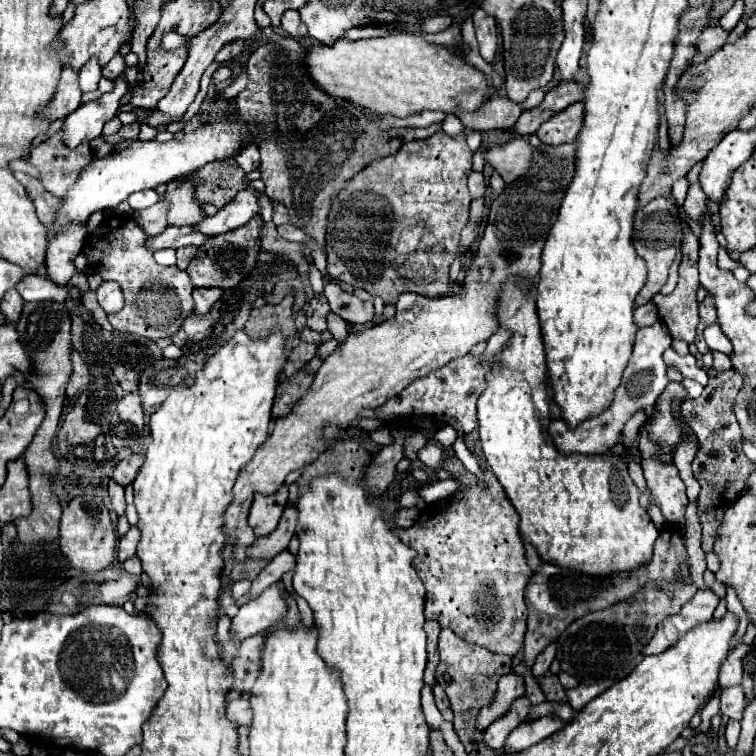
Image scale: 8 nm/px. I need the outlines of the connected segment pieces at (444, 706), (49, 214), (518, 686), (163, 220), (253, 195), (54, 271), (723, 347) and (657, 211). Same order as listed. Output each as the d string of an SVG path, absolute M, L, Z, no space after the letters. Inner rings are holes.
M435 684L435 686L433 686L433 694L435 694L435 704L437 704L439 712L443 714L443 718L445 718L445 720L453 720L453 712L451 712L451 708L449 708L449 700L447 700L447 696L445 696L443 686L441 686L441 684Z
M15 172L15 178L25 186L29 198L33 200L33 204L37 208L37 218L45 226L49 226L53 222L53 218L55 218L55 210L57 210L61 198L57 198L53 194L47 194L47 190L43 188L43 184L37 178L33 178L33 176L25 174L25 172Z
M519 674L503 676L499 680L491 706L483 706L483 710L479 710L477 714L477 730L485 730L491 722L503 718L503 714L507 714L507 710L511 708L511 702L521 698L523 694L525 694L525 688L523 688L523 678Z
M159 200L155 206L135 212L133 218L135 218L135 222L139 222L139 226L143 228L145 234L149 234L149 236L161 234L161 230L167 228L167 204Z
M247 188L247 190L241 190L227 206L217 210L217 214L207 216L207 218L203 218L203 222L197 222L193 226L201 234L215 236L215 234L223 234L223 232L229 232L229 230L243 226L257 212L259 212L257 192Z
M71 226L55 234L55 238L51 238L45 256L45 268L47 278L57 286L67 286L69 278L75 274L73 260L83 250L85 236L87 236L85 226Z
M711 324L707 330L705 330L705 342L711 350L719 350L723 354L731 354L733 352L733 346L731 346L731 340L723 334L721 326L719 324Z
M655 198L651 200L647 206L637 210L635 216L635 226L633 226L633 244L635 250L641 258L645 258L647 262L647 284L641 288L641 292L637 294L635 304L647 304L667 282L669 276L669 268L675 262L677 250L681 246L681 236L683 236L683 228L681 228L681 218L679 218L679 210L673 202L667 202L667 198Z

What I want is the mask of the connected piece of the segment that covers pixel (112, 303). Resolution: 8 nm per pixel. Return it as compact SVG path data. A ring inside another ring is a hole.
M103 282L97 288L97 300L99 300L99 306L107 314L123 308L123 294L121 294L121 288L119 288L117 282Z

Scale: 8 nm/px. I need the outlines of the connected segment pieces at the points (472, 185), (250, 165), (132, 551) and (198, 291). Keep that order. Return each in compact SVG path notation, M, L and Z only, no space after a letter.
M471 172L469 174L469 192L473 198L479 198L485 194L485 180L483 180L483 172Z
M247 140L247 142L243 144L243 148L239 150L239 154L235 156L235 162L237 162L245 172L251 172L253 168L257 168L257 166L259 166L259 150L257 150L257 146L255 146L251 140Z
M133 526L119 538L118 560L123 562L136 554L137 544L140 540L140 532L136 526Z
M195 288L193 290L193 302L195 302L195 312L197 314L207 314L209 308L221 298L223 290L219 288Z

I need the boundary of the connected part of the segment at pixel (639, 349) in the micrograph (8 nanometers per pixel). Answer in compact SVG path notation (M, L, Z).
M655 322L649 328L641 328L637 332L635 338L635 346L633 346L633 354L631 360L623 372L623 380L619 384L619 388L615 390L613 402L607 406L607 410L603 410L599 416L595 418L587 418L583 422L579 422L575 428L567 426L567 422L563 420L555 420L549 426L549 434L553 438L553 442L559 446L559 450L563 450L563 454L571 454L571 452L579 452L579 454L603 454L613 450L623 434L623 428L627 424L627 420L645 408L653 408L659 394L667 388L667 384L671 382L667 376L667 366L661 358L663 350L671 346L671 336L667 334L667 328L663 326L663 322Z

